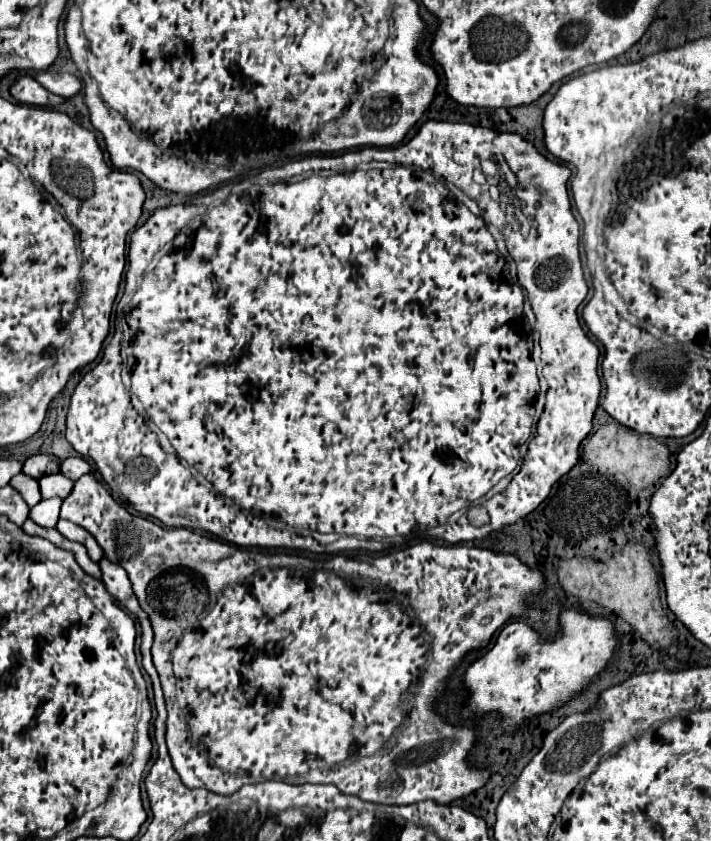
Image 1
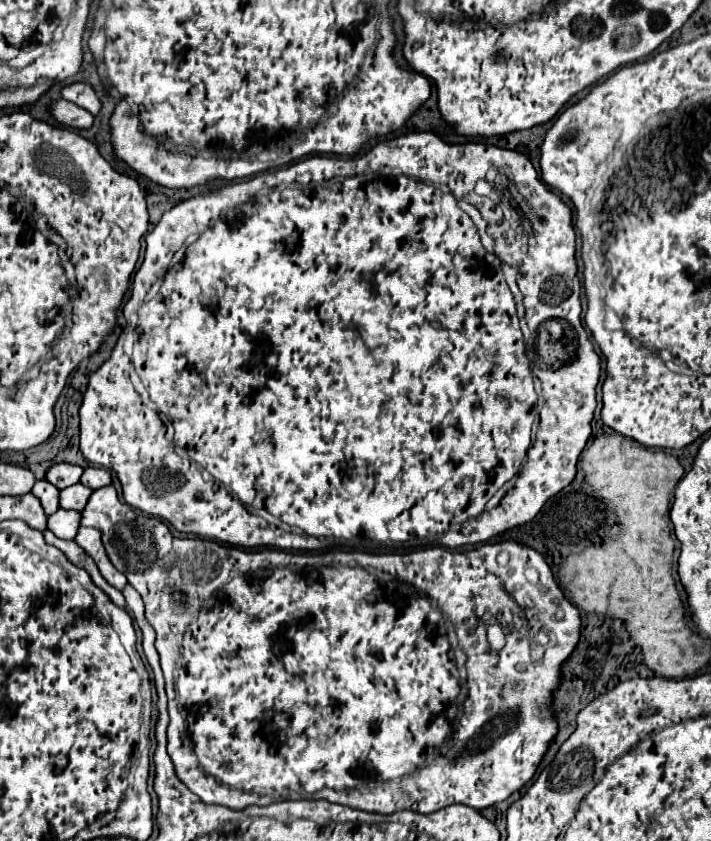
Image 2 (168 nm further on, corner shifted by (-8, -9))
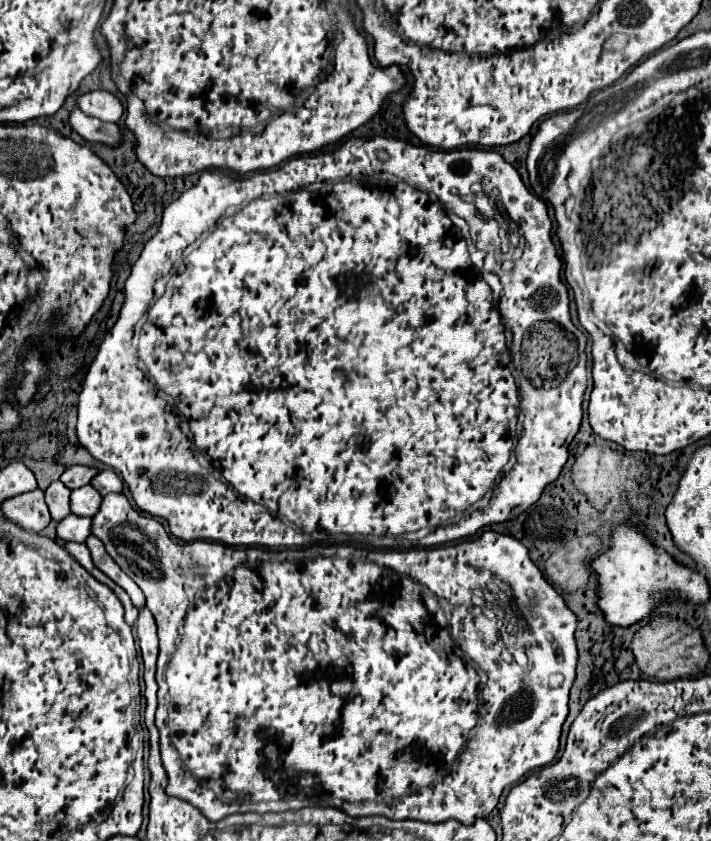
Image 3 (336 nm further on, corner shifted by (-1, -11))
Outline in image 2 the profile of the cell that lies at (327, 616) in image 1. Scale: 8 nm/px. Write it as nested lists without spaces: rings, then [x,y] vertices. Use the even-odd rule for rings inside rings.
[[[104,486],[94,490],[94,494],[90,496],[82,512],[82,526],[92,526],[100,530],[102,544],[106,548],[110,562],[128,578],[128,582],[144,598],[146,618],[156,630],[156,649],[160,657],[166,690],[170,692],[167,751],[174,762],[176,776],[206,804],[222,804],[232,810],[244,810],[246,806],[252,806],[252,804],[269,805],[274,802],[284,802],[288,798],[290,800],[312,798],[318,790],[328,788],[328,790],[334,790],[331,791],[330,802],[340,802],[350,808],[378,812],[378,814],[392,814],[396,810],[414,810],[414,812],[430,814],[452,804],[464,804],[474,810],[484,810],[488,806],[494,806],[506,800],[512,792],[520,790],[534,776],[538,764],[542,762],[544,754],[550,748],[550,742],[558,734],[558,722],[552,714],[552,694],[560,688],[562,664],[568,660],[568,656],[572,654],[572,650],[576,648],[580,640],[582,620],[580,620],[578,608],[564,598],[544,556],[522,542],[504,540],[504,542],[482,544],[472,550],[452,552],[452,554],[450,550],[440,546],[418,550],[412,554],[362,554],[362,552],[298,554],[298,552],[282,552],[282,550],[244,552],[244,550],[230,548],[208,538],[206,540],[176,538],[174,534],[170,534],[170,528],[162,520],[146,516],[142,512],[136,514],[128,504],[124,502],[120,504],[114,486]],[[502,550],[510,554],[510,560],[506,566],[500,566],[496,560],[496,556]],[[512,600],[522,608],[524,616],[528,616],[530,628],[528,628],[528,634],[522,638],[518,638],[514,630],[512,634],[506,634],[506,646],[502,648],[500,654],[496,654],[488,646],[488,642],[476,642],[474,630],[480,618],[484,616],[484,612],[498,616],[500,610],[504,618],[508,620],[508,624],[514,626]],[[434,606],[442,614],[450,614],[450,618],[456,624],[456,636],[460,640],[460,648],[468,656],[468,682],[464,686],[460,686],[460,680],[452,674],[456,666],[454,666],[454,652],[450,648],[450,642],[430,640],[430,636],[440,636],[440,628],[438,628],[440,624],[436,624],[436,616],[430,616],[430,610]],[[536,628],[538,628],[538,642],[532,638],[532,646],[530,646],[530,636],[534,636]],[[212,630],[216,634],[216,650],[212,650]],[[462,688],[468,690],[468,696],[460,704],[458,696]]]

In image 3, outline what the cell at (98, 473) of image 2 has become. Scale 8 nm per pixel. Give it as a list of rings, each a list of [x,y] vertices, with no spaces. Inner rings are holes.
[[[101,470],[97,476],[91,478],[91,486],[97,488],[97,492],[101,492],[101,496],[105,496],[109,492],[123,492],[121,478],[113,470]]]

